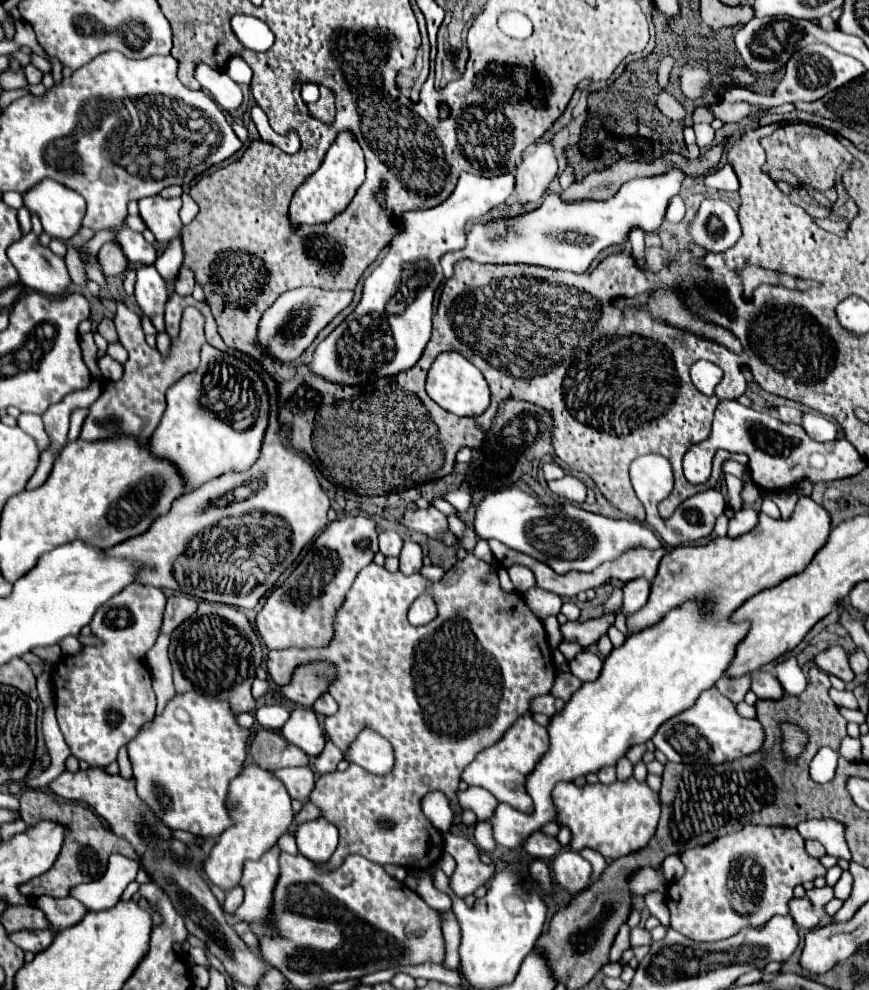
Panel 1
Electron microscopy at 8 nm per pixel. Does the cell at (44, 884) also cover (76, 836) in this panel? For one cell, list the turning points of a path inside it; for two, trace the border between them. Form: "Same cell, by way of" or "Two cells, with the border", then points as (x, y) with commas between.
Same cell, by way of (46, 885), (69, 845)

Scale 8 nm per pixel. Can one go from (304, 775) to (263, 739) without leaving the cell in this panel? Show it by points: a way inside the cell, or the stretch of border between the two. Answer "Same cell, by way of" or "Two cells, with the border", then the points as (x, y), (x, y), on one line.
Two cells, with the border (270, 771), (276, 771), (280, 768), (287, 767), (307, 766), (311, 764)

